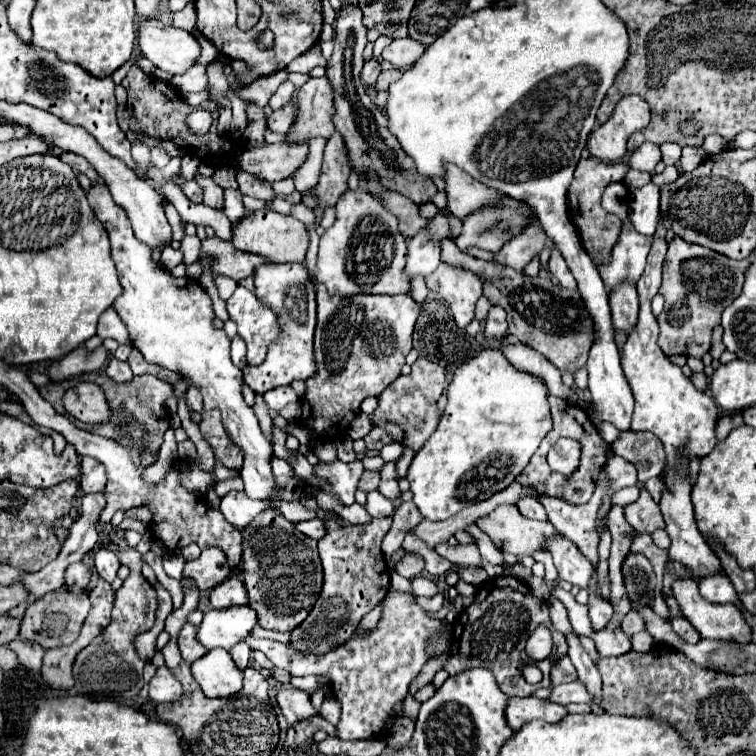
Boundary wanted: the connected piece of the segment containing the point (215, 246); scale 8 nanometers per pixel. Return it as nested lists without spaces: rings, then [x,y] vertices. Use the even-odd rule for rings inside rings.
[[[206,238],[202,242],[202,254],[212,254],[216,258],[216,264],[212,272],[224,274],[236,282],[242,278],[248,278],[254,274],[256,266],[260,264],[270,264],[268,258],[258,256],[258,254],[244,254],[242,250],[236,250],[230,242],[220,240],[220,238]]]

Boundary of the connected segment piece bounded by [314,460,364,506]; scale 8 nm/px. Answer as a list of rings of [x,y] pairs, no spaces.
[[[336,460],[332,464],[318,462],[314,466],[314,474],[326,478],[346,506],[350,506],[354,502],[354,492],[356,492],[362,472],[364,472],[364,466],[360,460],[354,460],[354,462]]]

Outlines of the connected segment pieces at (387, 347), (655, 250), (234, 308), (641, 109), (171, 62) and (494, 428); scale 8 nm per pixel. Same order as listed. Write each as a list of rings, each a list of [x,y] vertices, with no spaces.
[[[318,284],[316,292],[318,300],[318,324],[314,334],[314,358],[316,358],[316,374],[306,378],[306,392],[300,398],[302,404],[302,418],[298,420],[300,426],[308,428],[316,436],[328,436],[328,434],[340,434],[340,426],[348,426],[354,422],[354,418],[362,412],[360,404],[368,396],[380,396],[386,386],[400,376],[400,368],[406,362],[408,352],[412,350],[412,332],[418,318],[418,304],[408,294],[398,296],[370,296],[370,294],[358,294],[354,298],[330,298],[326,294],[326,288]]]
[[[654,238],[646,270],[638,280],[640,314],[638,314],[638,324],[628,334],[622,346],[622,370],[636,402],[632,430],[648,430],[656,434],[666,450],[666,466],[672,466],[678,462],[680,450],[686,444],[688,444],[688,460],[692,460],[694,456],[706,456],[716,446],[714,424],[718,420],[718,408],[714,404],[714,398],[706,392],[696,390],[696,386],[682,374],[682,368],[672,364],[670,358],[662,352],[662,348],[658,348],[658,322],[650,310],[650,302],[660,288],[666,248],[668,246],[664,238]]]
[[[238,286],[236,292],[226,300],[230,320],[238,326],[238,336],[248,346],[248,364],[258,366],[264,362],[268,346],[280,338],[282,328],[278,316],[268,310],[254,292]]]
[[[626,96],[616,104],[610,120],[590,132],[586,148],[602,162],[618,162],[626,154],[628,136],[648,126],[648,122],[648,104],[640,96]]]
[[[144,20],[138,26],[138,44],[142,54],[168,74],[184,74],[202,52],[198,40],[180,28],[166,26],[160,20]]]
[[[498,348],[482,350],[478,356],[462,364],[454,372],[454,378],[448,386],[448,404],[444,416],[438,422],[438,428],[416,452],[408,468],[410,490],[414,492],[414,504],[418,506],[420,514],[436,522],[446,520],[458,514],[462,508],[482,502],[496,494],[500,488],[506,488],[530,462],[532,454],[552,426],[546,398],[548,390],[544,382],[530,378],[530,374],[512,370],[510,362],[506,362],[506,356]]]

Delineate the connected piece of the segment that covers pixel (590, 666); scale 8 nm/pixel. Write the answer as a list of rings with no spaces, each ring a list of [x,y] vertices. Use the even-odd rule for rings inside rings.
[[[575,632],[567,634],[566,638],[568,638],[568,646],[570,646],[568,656],[578,670],[578,676],[582,678],[582,684],[592,694],[592,698],[594,698],[592,702],[600,704],[602,702],[602,680],[600,680],[600,674],[598,674],[594,662],[586,654],[586,650],[582,650],[582,646],[578,644],[578,635]]]

